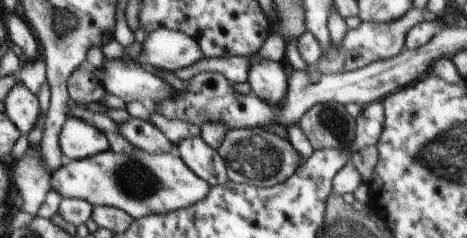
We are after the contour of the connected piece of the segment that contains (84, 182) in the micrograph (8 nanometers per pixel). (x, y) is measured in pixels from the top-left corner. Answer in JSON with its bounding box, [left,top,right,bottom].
[50,149,210,219]

